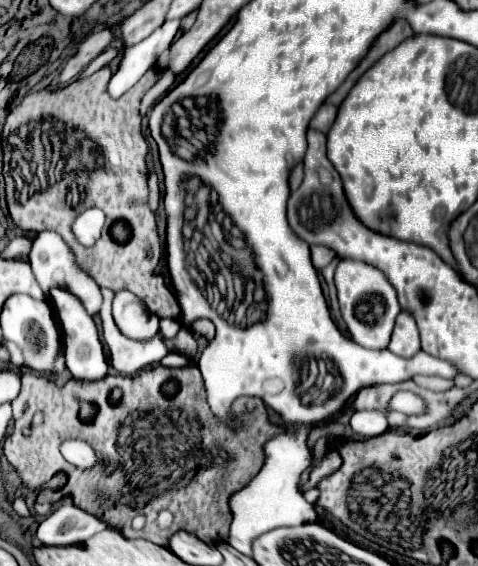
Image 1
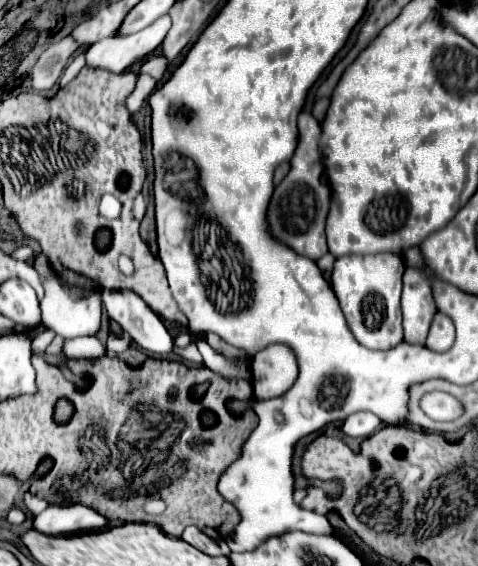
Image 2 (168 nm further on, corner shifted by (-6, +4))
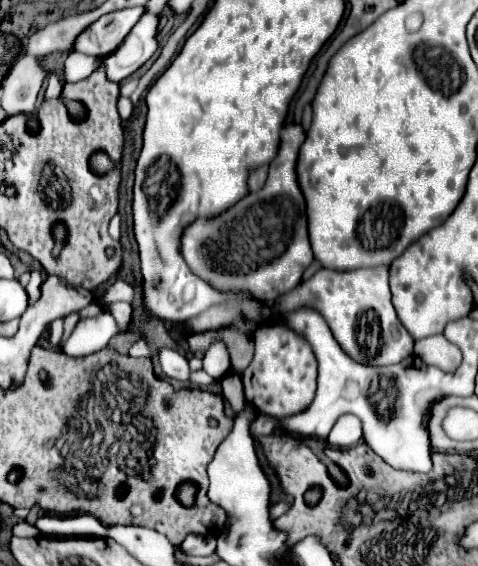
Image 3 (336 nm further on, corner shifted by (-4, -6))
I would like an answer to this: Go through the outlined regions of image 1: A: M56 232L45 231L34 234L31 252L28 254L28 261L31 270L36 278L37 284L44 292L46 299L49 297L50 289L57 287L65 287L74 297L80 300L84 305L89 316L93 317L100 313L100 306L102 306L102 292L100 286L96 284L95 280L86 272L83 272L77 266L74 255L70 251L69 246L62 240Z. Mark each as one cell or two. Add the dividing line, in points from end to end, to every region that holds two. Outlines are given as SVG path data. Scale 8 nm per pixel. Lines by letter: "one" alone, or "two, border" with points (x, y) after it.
A: one

